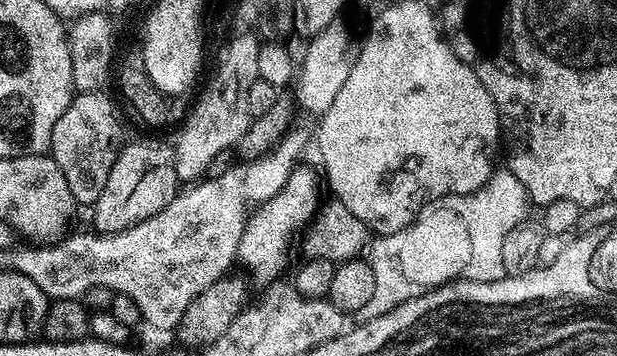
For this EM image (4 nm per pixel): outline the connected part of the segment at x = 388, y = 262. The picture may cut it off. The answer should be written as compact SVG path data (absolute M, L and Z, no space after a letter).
M509 169L495 170L490 179L487 180L482 187L476 189L467 195L445 195L443 199L432 201L420 214L412 220L404 229L400 229L400 233L392 233L391 235L377 236L369 244L368 262L372 269L372 277L376 277L376 289L372 293L372 298L364 304L359 311L353 312L352 319L355 324L367 323L372 321L372 317L380 317L380 313L388 313L388 309L396 309L396 305L404 305L404 301L412 301L412 297L420 297L425 291L430 291L434 287L439 287L445 283L450 283L453 279L467 279L468 281L496 281L502 279L506 275L504 269L504 237L508 237L508 233L512 233L512 229L523 226L527 222L526 210L531 210L532 204L526 195L524 185L520 185L520 181L516 181L516 177Z

